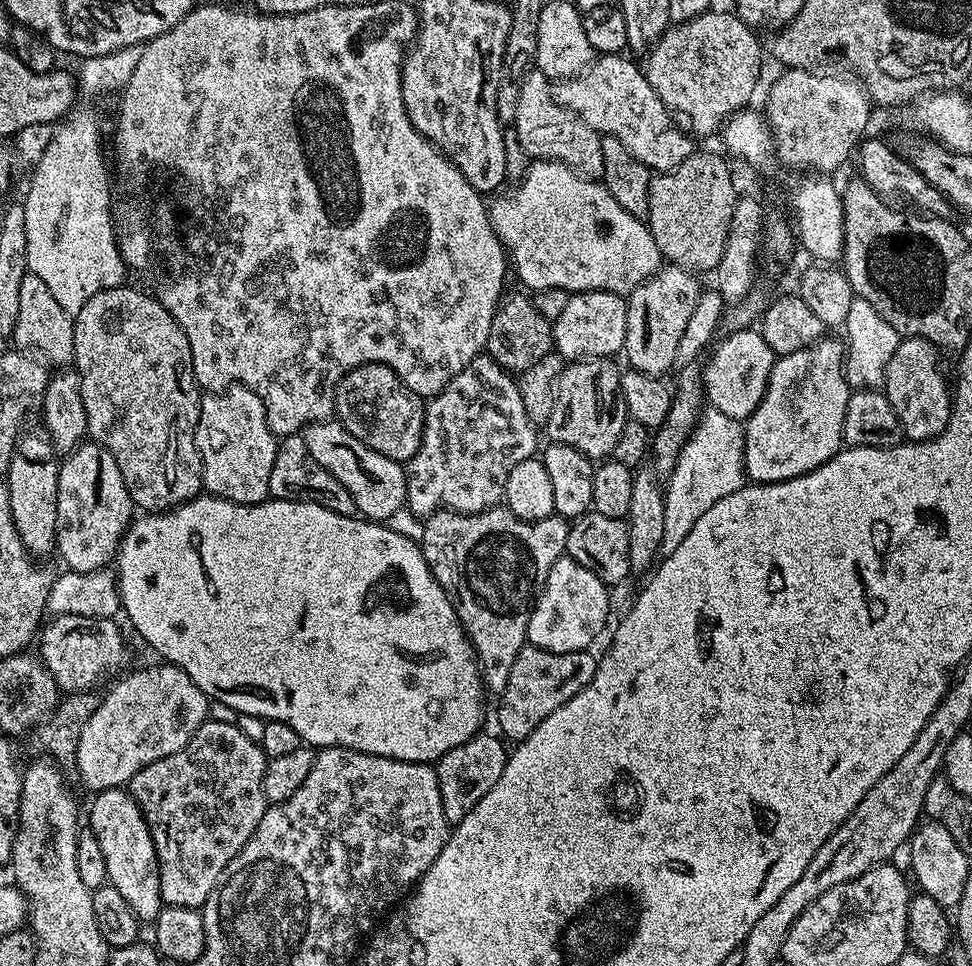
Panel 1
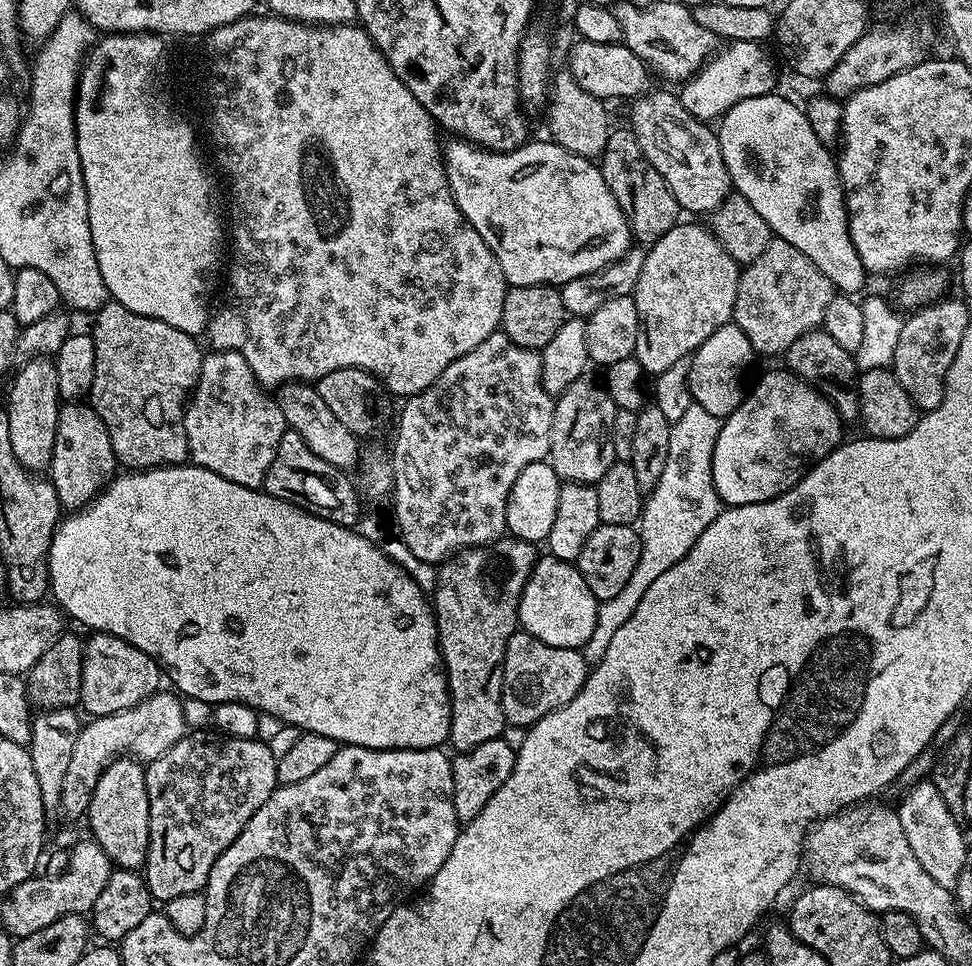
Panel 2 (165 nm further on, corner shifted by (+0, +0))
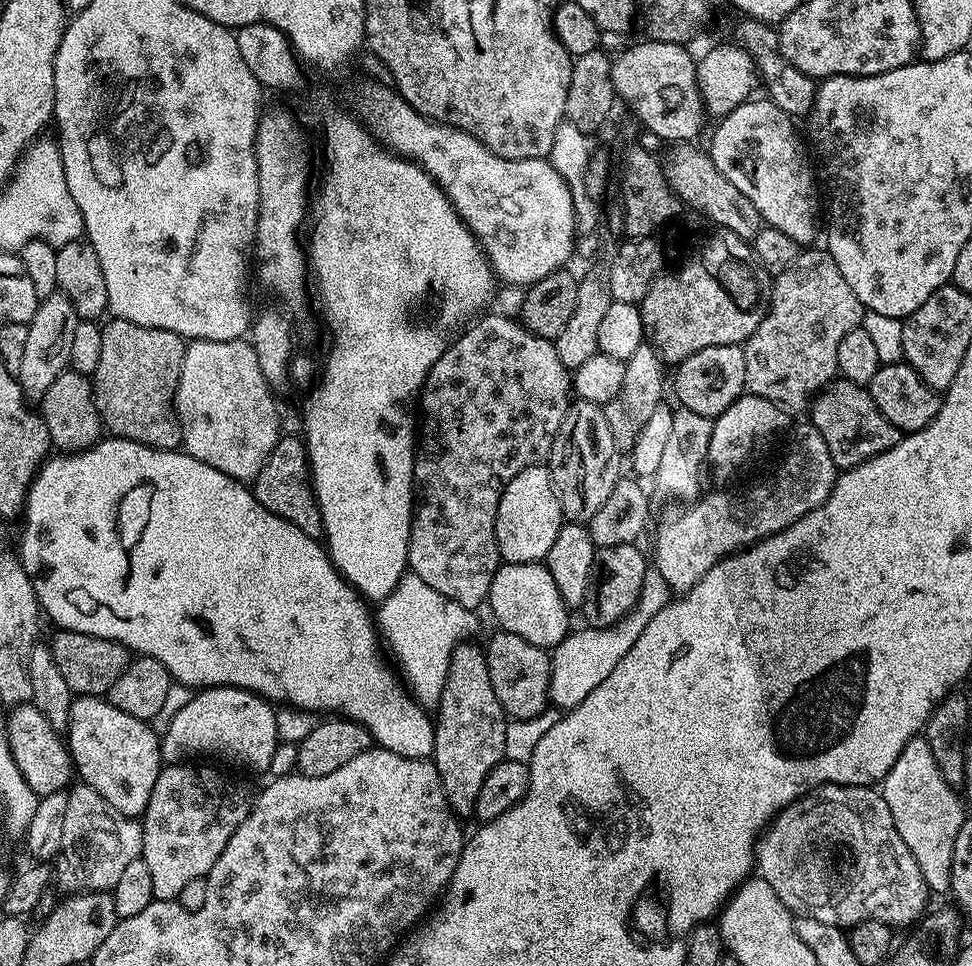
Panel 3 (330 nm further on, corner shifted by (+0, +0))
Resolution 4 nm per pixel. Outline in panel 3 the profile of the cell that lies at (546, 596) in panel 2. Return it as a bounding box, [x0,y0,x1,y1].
[486,563,570,650]

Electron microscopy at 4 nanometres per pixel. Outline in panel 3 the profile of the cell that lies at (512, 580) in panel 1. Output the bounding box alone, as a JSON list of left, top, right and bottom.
[430,642,510,818]

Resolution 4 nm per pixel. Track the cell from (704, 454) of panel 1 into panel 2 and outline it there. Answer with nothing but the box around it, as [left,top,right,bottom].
[583,402,722,662]

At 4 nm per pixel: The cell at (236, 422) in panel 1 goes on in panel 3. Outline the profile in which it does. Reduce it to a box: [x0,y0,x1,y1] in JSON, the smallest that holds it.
[174,339,282,480]

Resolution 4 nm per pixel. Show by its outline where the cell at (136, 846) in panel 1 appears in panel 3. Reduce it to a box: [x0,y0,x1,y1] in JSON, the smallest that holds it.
[66,696,162,817]

